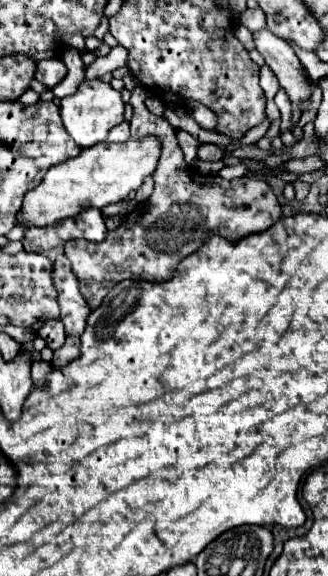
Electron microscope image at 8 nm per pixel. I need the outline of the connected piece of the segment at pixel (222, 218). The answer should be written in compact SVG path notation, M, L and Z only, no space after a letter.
M137 85L131 91L131 99L129 99L129 103L133 105L133 119L129 123L131 123L131 135L143 137L149 133L157 133L163 141L163 155L159 159L157 171L153 173L153 179L155 179L153 195L145 203L139 203L135 207L135 211L131 211L127 217L123 217L121 225L117 229L109 231L101 243L91 243L87 239L73 239L73 241L65 243L65 255L69 257L71 269L79 279L81 295L87 299L87 303L93 309L103 299L103 295L97 295L99 287L111 289L115 283L121 283L123 279L147 279L147 281L171 279L177 269L177 263L181 263L189 253L197 251L207 241L209 233L217 233L229 241L237 241L249 233L265 231L281 219L281 205L277 201L277 195L275 195L273 187L263 179L239 177L239 179L225 181L219 175L195 175L193 177L193 171L189 171L187 163L183 161L181 147L175 137L175 129L163 117L153 115L147 109L145 99L147 99L147 91L141 85Z

